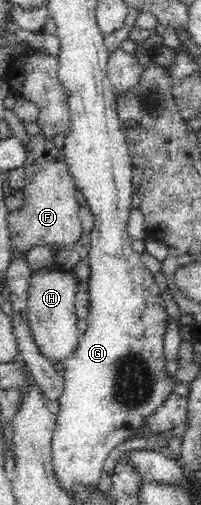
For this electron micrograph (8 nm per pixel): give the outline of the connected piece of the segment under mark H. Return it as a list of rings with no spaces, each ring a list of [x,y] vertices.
[[[41,269],[41,271],[35,271],[35,273],[32,273],[31,271],[31,278],[32,281],[30,282],[30,291],[28,292],[28,322],[32,331],[32,334],[34,335],[35,343],[39,346],[40,352],[45,354],[45,357],[52,363],[63,363],[65,361],[65,357],[69,357],[71,353],[75,349],[77,349],[77,343],[80,339],[80,332],[77,330],[77,321],[78,315],[76,314],[76,295],[75,295],[75,289],[78,289],[79,287],[79,281],[78,283],[75,283],[75,279],[73,279],[73,275],[69,273],[69,271],[61,271],[61,269]]]

